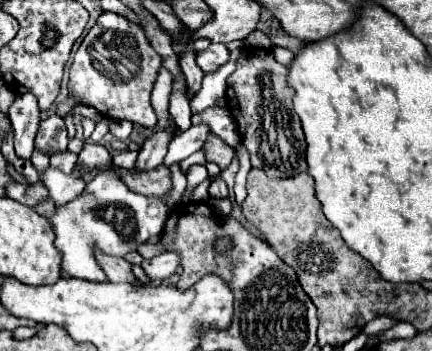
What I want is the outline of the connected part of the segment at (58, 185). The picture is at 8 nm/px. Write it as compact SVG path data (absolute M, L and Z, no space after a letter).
M59 169L45 171L43 177L41 177L41 181L49 189L49 197L55 201L57 207L73 201L85 189L85 181L81 177L65 175Z

